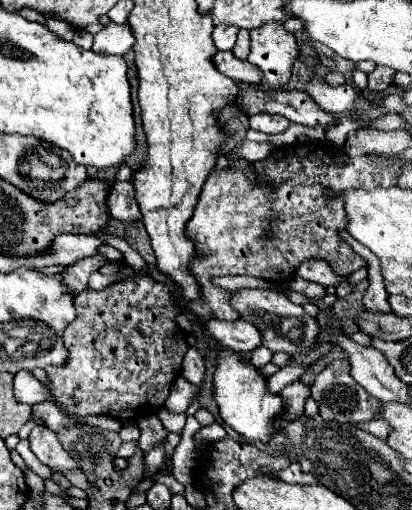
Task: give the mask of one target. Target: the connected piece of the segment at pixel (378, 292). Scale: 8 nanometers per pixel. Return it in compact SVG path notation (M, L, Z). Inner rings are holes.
M346 230L340 231L340 236L354 251L358 251L366 259L366 263L368 263L368 273L370 273L368 281L370 281L370 285L368 285L368 289L364 293L364 299L362 299L364 307L368 311L374 311L374 313L388 313L388 311L392 311L390 305L388 305L388 293L384 289L384 283L382 283L378 259L366 247L362 247Z

